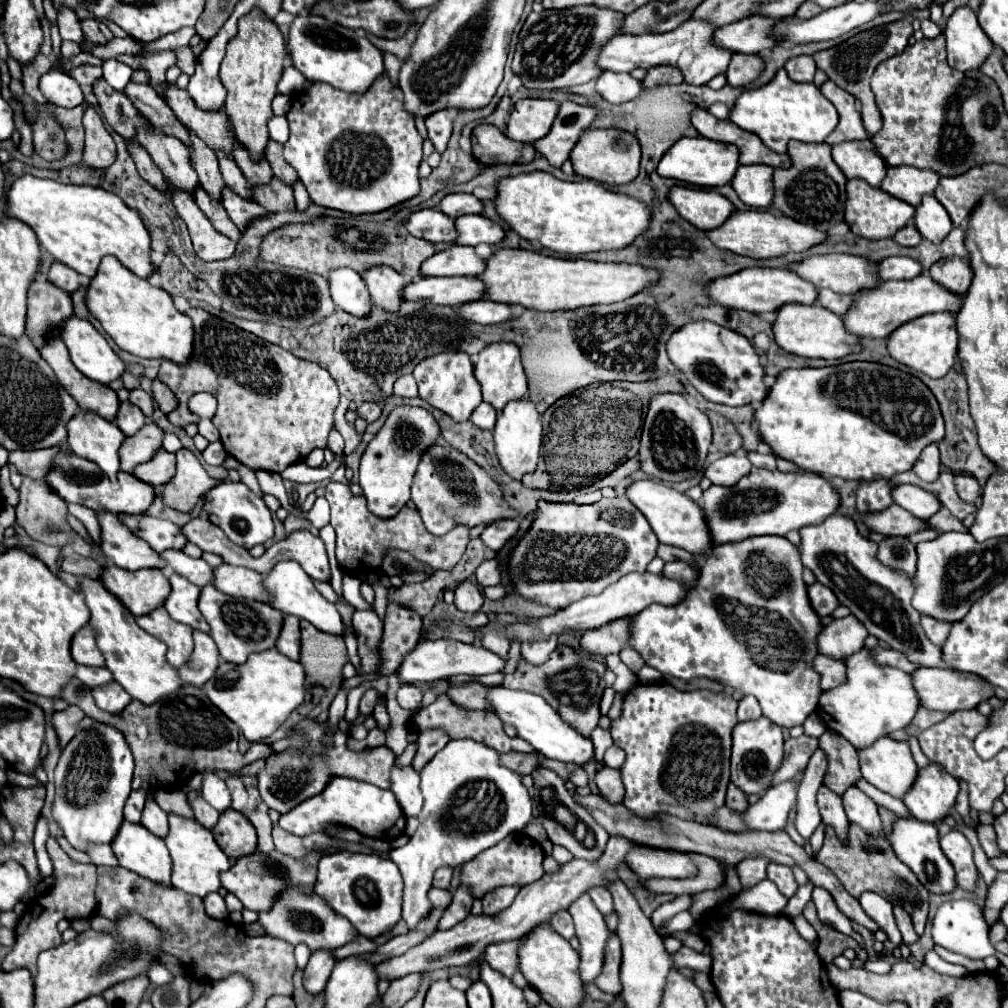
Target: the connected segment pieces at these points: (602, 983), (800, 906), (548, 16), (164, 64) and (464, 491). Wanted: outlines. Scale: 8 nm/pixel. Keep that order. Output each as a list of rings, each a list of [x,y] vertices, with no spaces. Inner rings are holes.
[[[610,936],[604,948],[604,970],[602,974],[594,980],[594,984],[608,994],[620,994],[622,992],[622,984],[620,984],[620,940],[618,936]]]
[[[808,880],[804,886],[800,886],[800,888],[798,888],[798,892],[788,900],[788,904],[786,904],[786,908],[784,908],[784,912],[782,912],[782,914],[786,914],[790,920],[792,920],[794,916],[802,914],[802,910],[804,910],[804,906],[806,906],[806,902],[810,900],[812,888],[814,888],[814,884],[812,884],[810,880]]]
[[[578,6],[578,8],[560,10],[560,12],[556,12],[556,10],[544,10],[540,14],[532,12],[520,30],[516,54],[512,60],[512,72],[522,80],[522,86],[528,90],[532,90],[532,88],[566,90],[570,86],[590,82],[602,74],[602,72],[596,72],[596,52],[600,52],[600,48],[612,36],[620,34],[620,20],[622,18],[624,18],[624,14],[618,14],[612,10],[598,10],[592,6]]]
[[[164,50],[164,52],[152,52],[140,58],[134,56],[126,56],[122,54],[118,58],[120,62],[124,62],[126,66],[130,66],[132,70],[144,70],[150,76],[150,86],[158,92],[158,96],[164,98],[164,88],[166,88],[166,70],[176,62],[174,52]]]
[[[436,442],[422,452],[418,470],[414,474],[412,500],[430,534],[442,536],[442,534],[450,532],[456,524],[464,524],[468,528],[488,526],[492,522],[512,518],[512,512],[514,512],[514,518],[524,516],[508,506],[508,502],[502,496],[500,486],[484,472],[484,468],[472,466],[472,468],[464,470],[464,474],[460,474],[458,478],[452,478],[452,482],[450,482],[452,488],[448,488],[448,460],[470,460],[470,458],[464,452],[460,452],[458,448],[448,446],[446,442]]]

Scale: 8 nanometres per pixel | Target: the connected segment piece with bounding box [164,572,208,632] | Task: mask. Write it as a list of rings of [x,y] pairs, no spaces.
[[[176,572],[170,574],[168,580],[170,580],[170,586],[172,586],[172,592],[164,602],[168,614],[174,620],[188,624],[194,630],[208,632],[208,622],[204,620],[204,616],[200,614],[198,604],[196,604],[200,590],[190,580],[184,580],[184,576],[180,576]]]

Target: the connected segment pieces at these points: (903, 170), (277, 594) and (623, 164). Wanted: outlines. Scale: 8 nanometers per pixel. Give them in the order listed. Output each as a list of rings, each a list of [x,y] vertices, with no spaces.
[[[890,166],[880,188],[894,198],[918,206],[924,194],[932,194],[938,184],[938,172],[920,170],[914,166]]]
[[[280,562],[276,564],[276,568],[272,568],[272,572],[268,572],[264,576],[264,584],[272,596],[270,604],[284,612],[284,614],[292,614],[292,616],[298,616],[298,618],[304,618],[308,620],[310,624],[314,624],[318,630],[322,632],[328,632],[328,634],[340,634],[344,636],[346,632],[346,626],[336,610],[336,606],[332,602],[328,602],[314,586],[312,578],[300,568],[300,564],[296,562]]]
[[[588,128],[570,152],[570,162],[578,176],[606,182],[606,184],[626,184],[638,176],[640,168],[640,144],[634,134],[618,128]]]

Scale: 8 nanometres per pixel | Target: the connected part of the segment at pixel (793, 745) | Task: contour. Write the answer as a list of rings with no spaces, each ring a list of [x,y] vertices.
[[[806,734],[800,738],[788,738],[784,742],[784,760],[772,778],[772,786],[788,782],[798,772],[802,772],[816,748],[818,748],[818,740]]]

